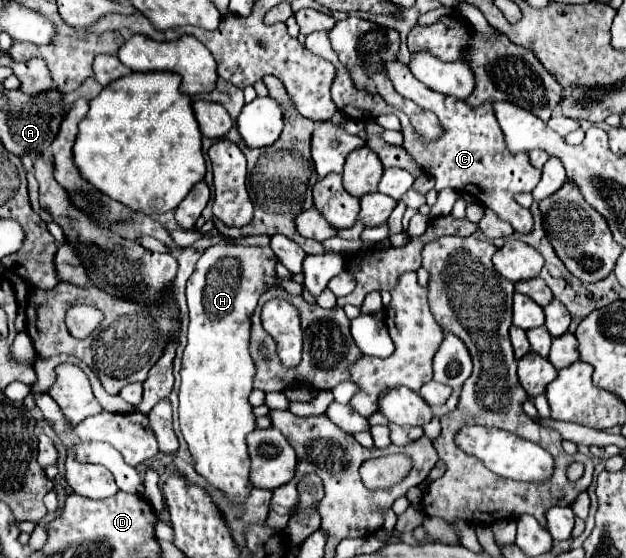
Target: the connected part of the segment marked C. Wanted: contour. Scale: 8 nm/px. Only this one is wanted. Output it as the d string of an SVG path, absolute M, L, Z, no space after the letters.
M386 62L382 72L388 76L392 86L404 98L418 102L424 110L434 112L442 126L444 134L430 144L420 142L414 130L402 130L402 148L418 162L418 166L434 178L436 190L452 188L456 192L466 192L476 198L482 206L490 206L502 220L508 220L516 232L530 232L532 230L532 214L528 208L520 208L514 202L514 194L518 192L532 192L538 184L540 170L530 164L526 152L510 152L506 150L506 142L502 138L502 130L498 120L494 118L492 102L484 102L482 106L468 106L458 98L446 98L446 94L438 94L422 84L410 68L402 62Z

